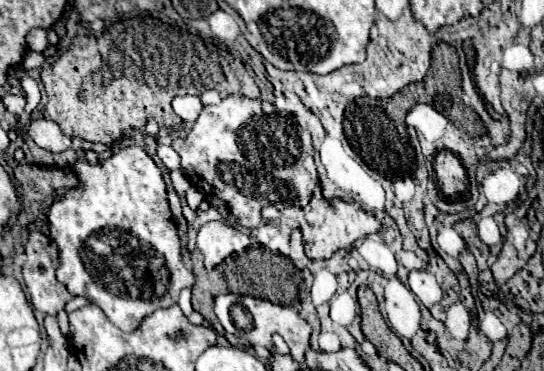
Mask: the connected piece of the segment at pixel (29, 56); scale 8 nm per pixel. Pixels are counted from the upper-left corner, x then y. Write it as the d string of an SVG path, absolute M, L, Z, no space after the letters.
M27 49L26 54L22 61L22 66L27 71L40 67L45 61L42 53L37 53L31 49Z

